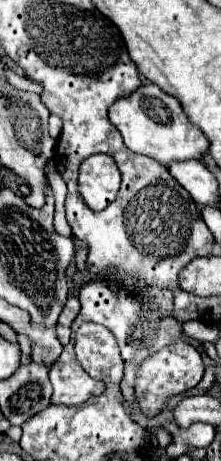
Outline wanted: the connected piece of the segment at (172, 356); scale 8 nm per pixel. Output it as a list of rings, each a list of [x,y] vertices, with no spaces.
[[[176,342],[174,346],[166,346],[164,350],[158,350],[156,354],[148,356],[142,362],[135,382],[135,395],[141,412],[150,417],[156,416],[164,409],[167,399],[172,397],[172,394],[196,386],[202,380],[202,374],[204,374],[202,358],[196,352],[196,348],[190,346],[188,342]]]

